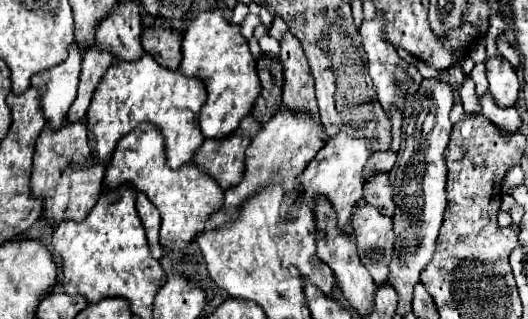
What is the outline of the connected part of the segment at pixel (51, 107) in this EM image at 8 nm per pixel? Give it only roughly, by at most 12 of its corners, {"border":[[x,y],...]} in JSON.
{"border":[[82,50],[32,78],[52,128],[64,122],[76,98]]}

